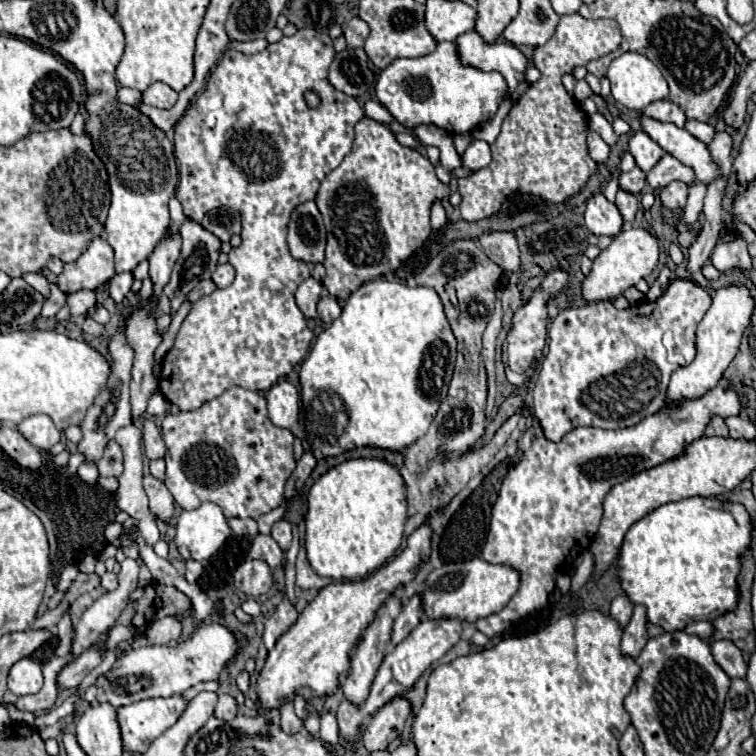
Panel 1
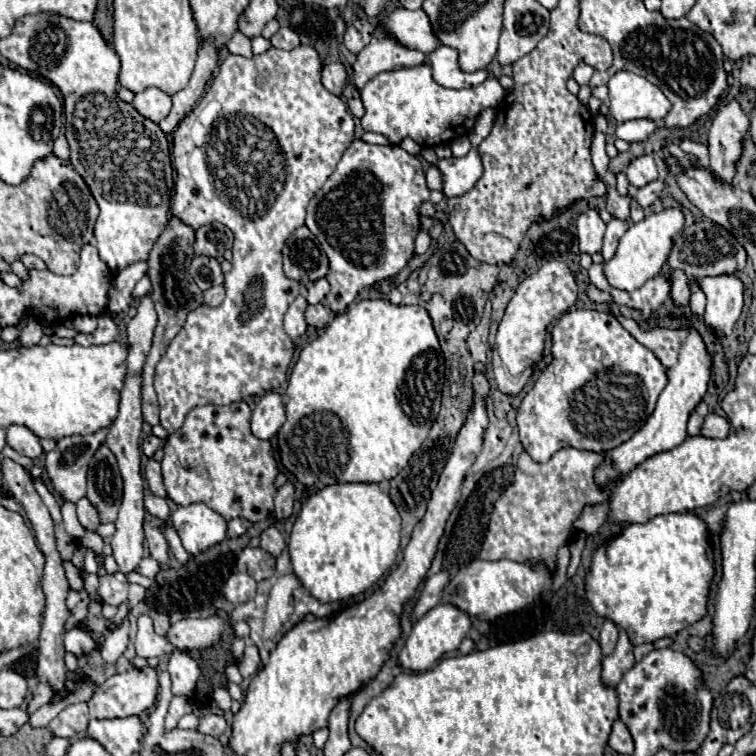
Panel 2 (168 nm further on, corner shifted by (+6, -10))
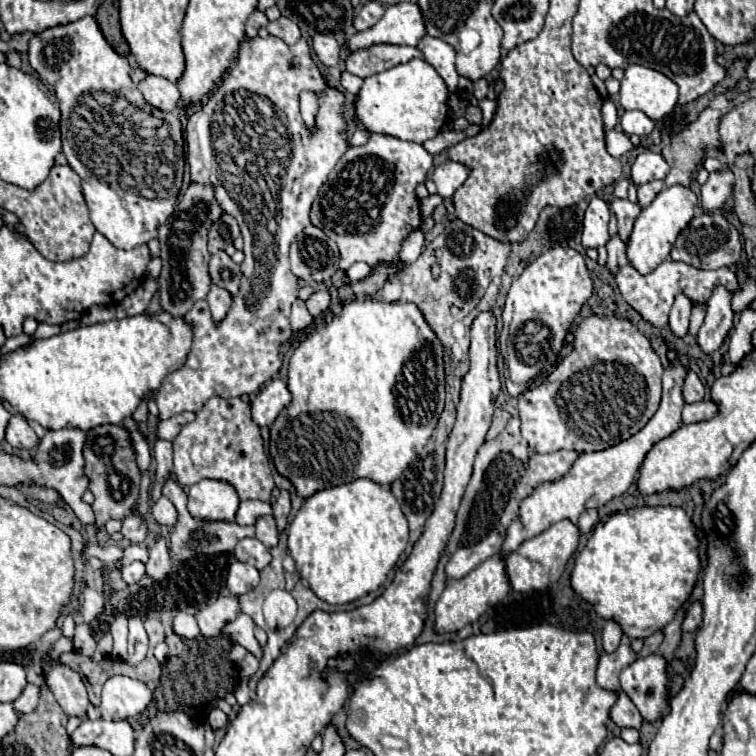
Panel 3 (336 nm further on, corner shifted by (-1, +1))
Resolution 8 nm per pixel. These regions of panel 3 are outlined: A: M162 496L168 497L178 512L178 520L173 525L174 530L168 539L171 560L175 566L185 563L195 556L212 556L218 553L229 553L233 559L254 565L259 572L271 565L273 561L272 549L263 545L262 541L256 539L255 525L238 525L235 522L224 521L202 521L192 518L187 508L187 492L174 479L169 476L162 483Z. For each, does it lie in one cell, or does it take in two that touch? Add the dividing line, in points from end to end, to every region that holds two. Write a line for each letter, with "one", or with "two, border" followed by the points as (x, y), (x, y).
A: two, border (255, 536), (242, 538), (234, 546), (231, 554)

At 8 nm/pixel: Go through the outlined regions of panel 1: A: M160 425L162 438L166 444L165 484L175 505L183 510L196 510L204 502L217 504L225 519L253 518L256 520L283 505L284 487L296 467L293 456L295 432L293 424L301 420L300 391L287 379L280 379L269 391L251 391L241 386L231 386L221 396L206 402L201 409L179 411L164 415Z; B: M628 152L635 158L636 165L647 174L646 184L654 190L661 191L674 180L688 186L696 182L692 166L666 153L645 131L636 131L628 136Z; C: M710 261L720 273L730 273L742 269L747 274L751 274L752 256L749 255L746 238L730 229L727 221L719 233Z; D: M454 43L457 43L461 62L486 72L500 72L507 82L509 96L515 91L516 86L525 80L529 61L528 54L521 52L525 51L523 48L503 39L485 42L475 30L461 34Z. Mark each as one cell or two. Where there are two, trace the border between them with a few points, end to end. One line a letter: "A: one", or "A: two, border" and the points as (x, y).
A: two, border (264, 393), (268, 418), (275, 425), (292, 430)
B: two, border (666, 153), (655, 163), (646, 173)
C: one
D: one

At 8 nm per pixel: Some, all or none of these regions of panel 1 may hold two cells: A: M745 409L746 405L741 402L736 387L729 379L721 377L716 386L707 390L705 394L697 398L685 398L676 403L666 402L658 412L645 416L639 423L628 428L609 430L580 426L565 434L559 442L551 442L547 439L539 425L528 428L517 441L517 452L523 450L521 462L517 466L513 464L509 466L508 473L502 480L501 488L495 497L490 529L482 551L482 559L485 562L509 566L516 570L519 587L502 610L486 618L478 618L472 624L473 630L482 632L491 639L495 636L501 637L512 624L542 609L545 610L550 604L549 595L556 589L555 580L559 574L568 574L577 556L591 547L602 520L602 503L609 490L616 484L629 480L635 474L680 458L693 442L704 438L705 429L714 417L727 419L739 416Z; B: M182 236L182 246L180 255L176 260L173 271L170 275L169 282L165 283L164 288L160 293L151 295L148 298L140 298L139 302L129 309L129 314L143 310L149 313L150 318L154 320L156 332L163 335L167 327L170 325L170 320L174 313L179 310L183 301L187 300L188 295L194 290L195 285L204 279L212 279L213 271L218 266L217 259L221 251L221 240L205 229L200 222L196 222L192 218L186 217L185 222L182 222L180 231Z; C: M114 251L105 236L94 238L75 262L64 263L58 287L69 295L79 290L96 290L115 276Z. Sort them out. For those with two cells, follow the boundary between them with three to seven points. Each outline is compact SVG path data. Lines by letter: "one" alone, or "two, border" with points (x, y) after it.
A: one
B: one
C: one

